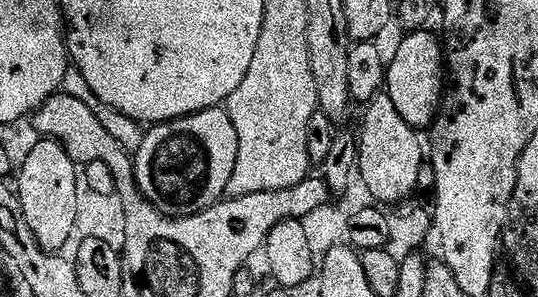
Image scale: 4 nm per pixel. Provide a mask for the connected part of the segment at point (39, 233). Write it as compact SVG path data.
M40 139L31 146L23 165L19 166L20 185L18 196L22 203L22 215L34 231L34 239L48 253L59 254L68 240L73 240L78 210L78 189L75 187L75 171L78 168L57 143Z

